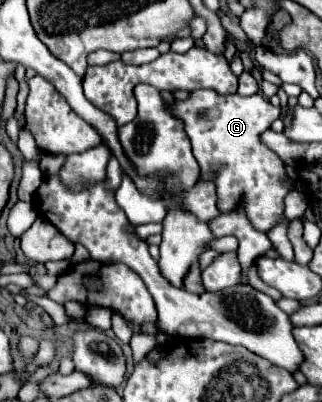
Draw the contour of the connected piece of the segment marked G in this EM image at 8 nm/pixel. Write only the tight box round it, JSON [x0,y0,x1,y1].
[168,90,288,232]

